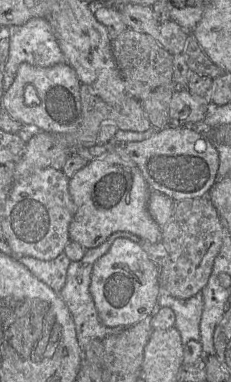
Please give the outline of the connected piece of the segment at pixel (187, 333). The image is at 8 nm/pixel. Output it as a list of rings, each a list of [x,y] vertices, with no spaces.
[[[160,292],[157,297],[158,307],[169,307],[175,314],[174,327],[178,330],[182,344],[200,340],[200,319],[203,309],[202,293],[189,299],[177,299]]]

